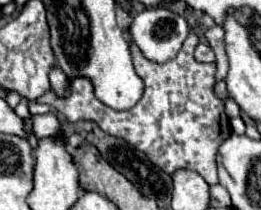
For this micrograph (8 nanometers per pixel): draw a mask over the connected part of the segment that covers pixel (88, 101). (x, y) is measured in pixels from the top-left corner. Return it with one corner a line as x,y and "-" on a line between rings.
189,34
181,52
165,64
147,62
147,58
143,58
143,54
139,54
139,50
131,46
135,72
145,82
143,98
131,110
119,112
107,108
103,102
95,98
93,86
91,82
87,82
87,78
73,78
71,98
63,98
63,102
59,102
59,98
55,98
55,94
51,92
39,96
37,102
51,106
53,112
65,116
69,122
97,122
103,132
127,140
131,146
147,154
147,158
155,166
163,168
167,174
173,174
179,168
187,168
197,172
207,184
215,184
215,154
219,144
231,134
231,128
223,100
213,92
215,64
201,64
193,58
197,42
197,36

